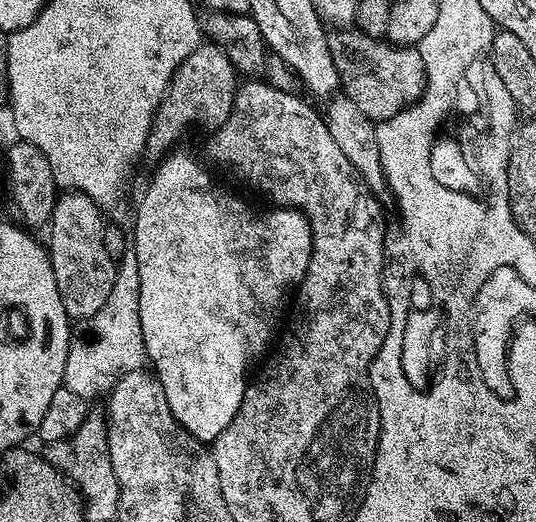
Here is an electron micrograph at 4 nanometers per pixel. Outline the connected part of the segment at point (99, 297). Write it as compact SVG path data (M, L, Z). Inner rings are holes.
M67 191L58 194L57 204L53 210L53 218L47 224L49 239L47 238L47 250L51 269L55 277L55 285L59 289L59 297L63 301L63 309L66 316L73 321L84 321L89 319L103 307L107 301L107 296L111 293L111 285L115 285L117 276L118 260L107 253L105 244L105 228L107 226L106 216L103 214L101 207L91 201L79 191Z

